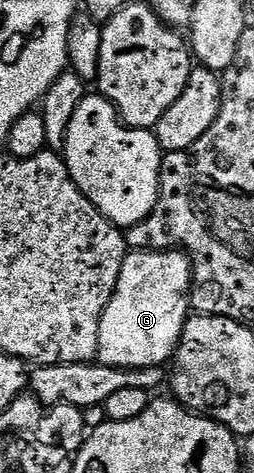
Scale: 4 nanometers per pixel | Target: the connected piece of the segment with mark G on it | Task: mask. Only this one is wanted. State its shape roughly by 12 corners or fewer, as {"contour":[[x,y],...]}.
{"contour":[[182,250],[131,251],[98,362],[163,367],[191,305]]}

